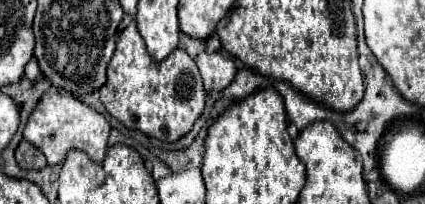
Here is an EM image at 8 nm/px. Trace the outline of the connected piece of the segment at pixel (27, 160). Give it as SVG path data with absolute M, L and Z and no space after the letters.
M22 141L18 145L16 161L22 169L44 169L48 165L42 151L38 147L34 147L32 143L28 143L28 141Z

